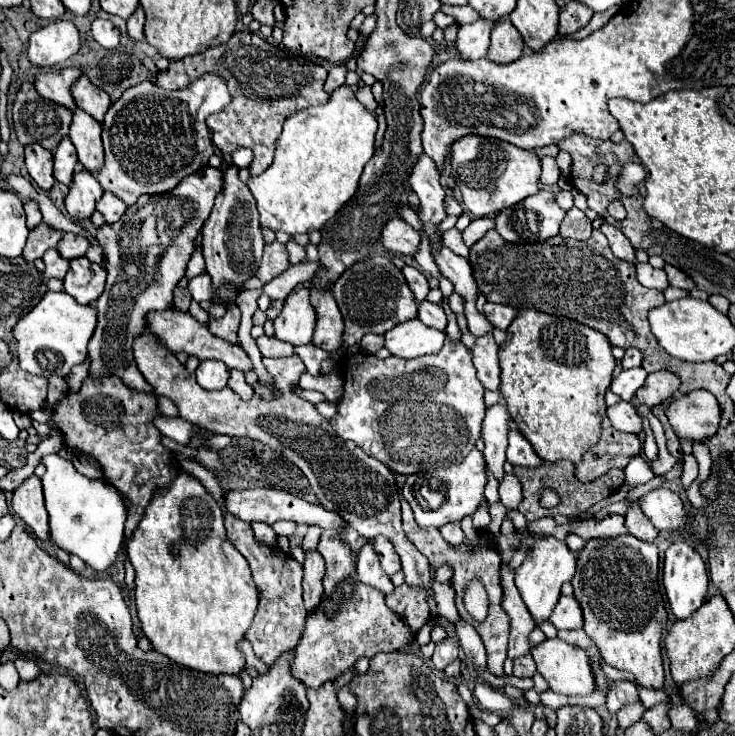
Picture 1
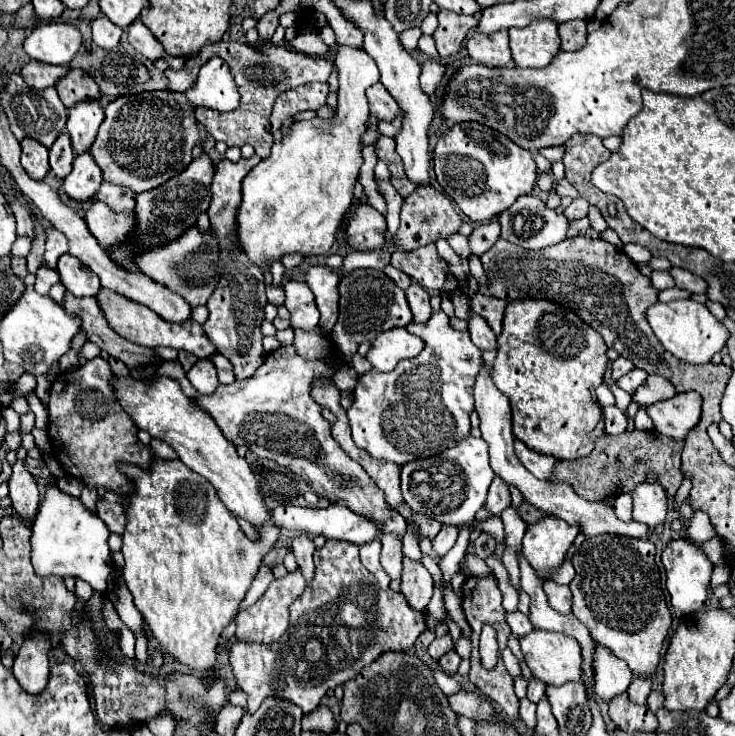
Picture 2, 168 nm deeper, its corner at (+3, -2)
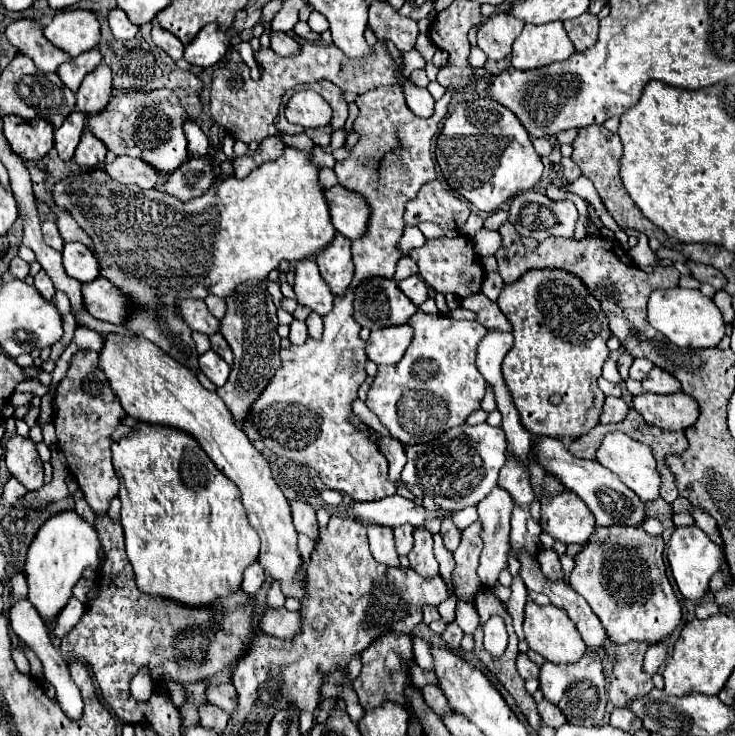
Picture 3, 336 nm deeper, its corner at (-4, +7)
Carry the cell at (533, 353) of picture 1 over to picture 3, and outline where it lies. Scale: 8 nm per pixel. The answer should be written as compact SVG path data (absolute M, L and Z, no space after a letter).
M533 269L519 281L505 285L497 303L513 325L515 343L505 355L501 369L523 427L531 435L557 439L577 439L589 433L599 423L605 403L605 395L599 391L597 379L601 377L603 363L609 359L607 339L611 337L607 317L601 311L599 301L587 293L579 279L569 277L569 273L563 273L561 269Z

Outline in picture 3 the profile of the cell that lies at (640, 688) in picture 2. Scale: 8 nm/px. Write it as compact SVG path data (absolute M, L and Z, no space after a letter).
M663 643L663 645L653 645L653 647L649 647L647 653L645 653L645 665L643 665L643 669L645 669L649 675L655 675L657 669L659 669L659 665L663 663L665 655L667 655L665 643Z

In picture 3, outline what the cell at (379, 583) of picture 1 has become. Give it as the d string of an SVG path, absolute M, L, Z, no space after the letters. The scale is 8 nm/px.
M367 525L367 535L373 557L383 565L397 567L399 555L393 545L393 529L379 529L379 525Z

